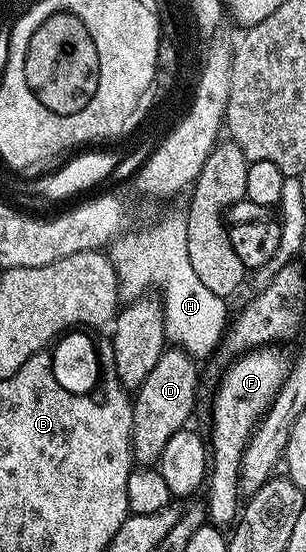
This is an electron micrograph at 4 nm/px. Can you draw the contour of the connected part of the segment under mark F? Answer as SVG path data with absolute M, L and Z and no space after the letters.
M279 344L262 345L241 353L220 377L220 386L212 397L212 441L210 437L210 464L206 478L208 505L206 517L217 529L235 526L241 512L242 501L237 485L240 478L242 455L256 425L272 407L272 400L284 385L290 372L290 353Z

